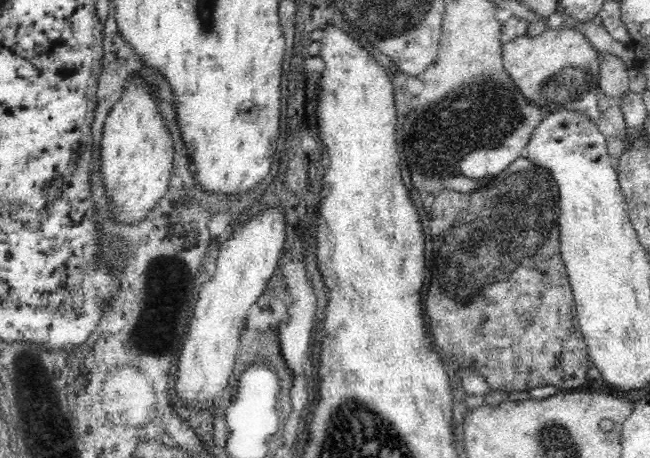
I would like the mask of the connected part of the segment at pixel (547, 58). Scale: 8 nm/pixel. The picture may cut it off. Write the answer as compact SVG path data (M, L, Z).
M570 25L550 29L538 36L522 36L506 41L502 56L503 68L522 91L522 95L538 107L570 105L575 111L585 111L590 121L596 123L600 117L597 99L600 88L600 52Z

